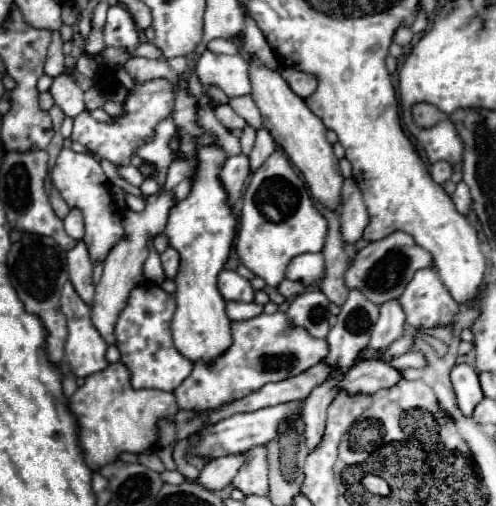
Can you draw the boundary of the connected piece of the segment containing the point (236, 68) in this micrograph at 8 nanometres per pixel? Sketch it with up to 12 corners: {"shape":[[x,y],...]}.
{"shape":[[239,54],[197,58],[201,84],[219,86],[229,98],[251,92],[247,68]]}

